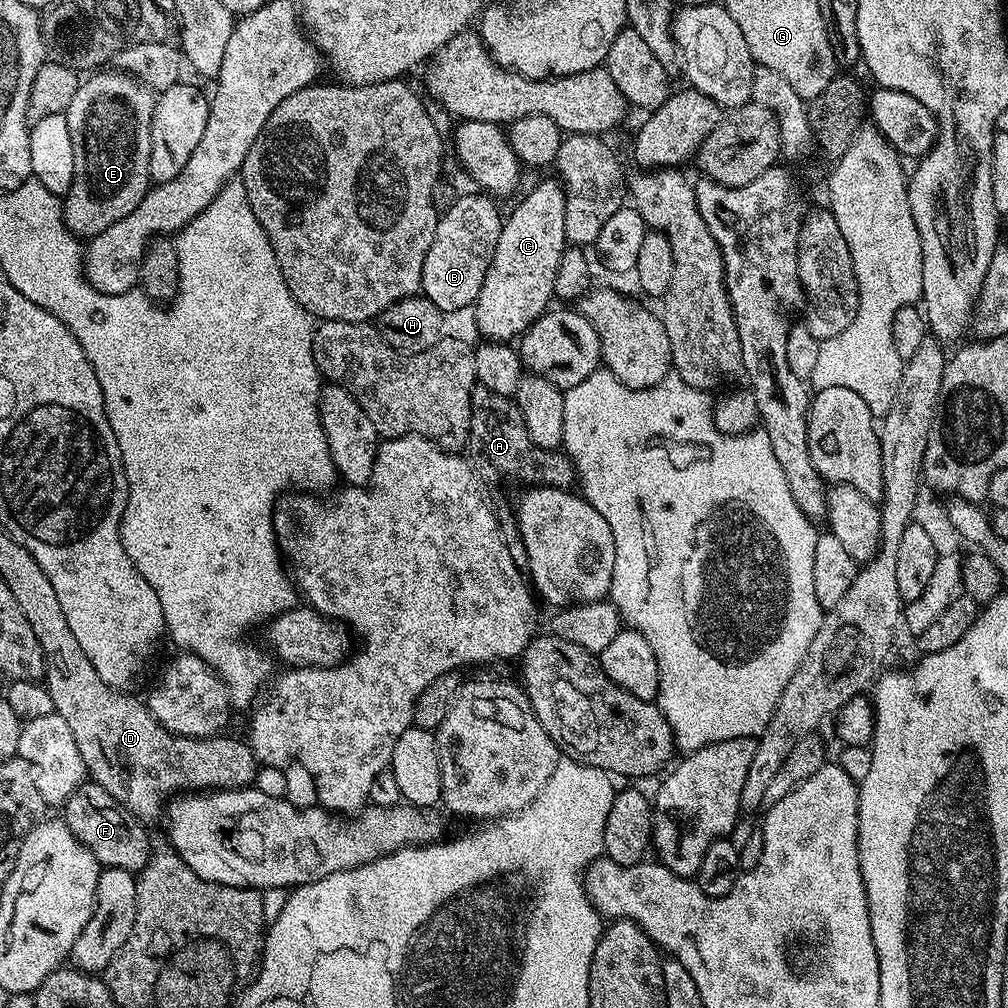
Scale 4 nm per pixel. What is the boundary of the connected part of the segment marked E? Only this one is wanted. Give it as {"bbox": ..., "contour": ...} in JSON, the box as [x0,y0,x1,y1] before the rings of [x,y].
{"bbox":[62,70,156,238],"contour":[[[100,70],[89,78],[81,79],[78,86],[78,94],[74,94],[74,102],[70,102],[67,110],[68,125],[70,126],[70,139],[74,142],[74,182],[70,182],[70,190],[62,197],[64,205],[64,226],[68,228],[72,235],[77,238],[91,238],[102,234],[102,230],[106,230],[106,226],[114,226],[114,222],[118,222],[121,218],[126,218],[126,214],[130,214],[130,210],[134,210],[134,206],[138,206],[138,202],[142,202],[142,198],[147,194],[150,187],[150,126],[154,118],[154,106],[156,105],[156,96],[151,88],[147,88],[141,80],[134,76],[129,76],[127,72],[119,70],[111,70],[112,72],[104,72],[108,70]]]}

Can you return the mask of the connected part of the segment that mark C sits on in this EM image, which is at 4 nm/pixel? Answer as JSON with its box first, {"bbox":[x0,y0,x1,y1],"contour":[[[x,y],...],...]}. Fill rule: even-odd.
{"bbox":[474,178,567,342],"contour":[[[552,178],[534,185],[500,225],[498,246],[494,246],[494,258],[474,305],[476,328],[481,337],[501,342],[519,338],[539,316],[549,311],[548,303],[554,300],[554,278],[567,238],[563,183]]]}

